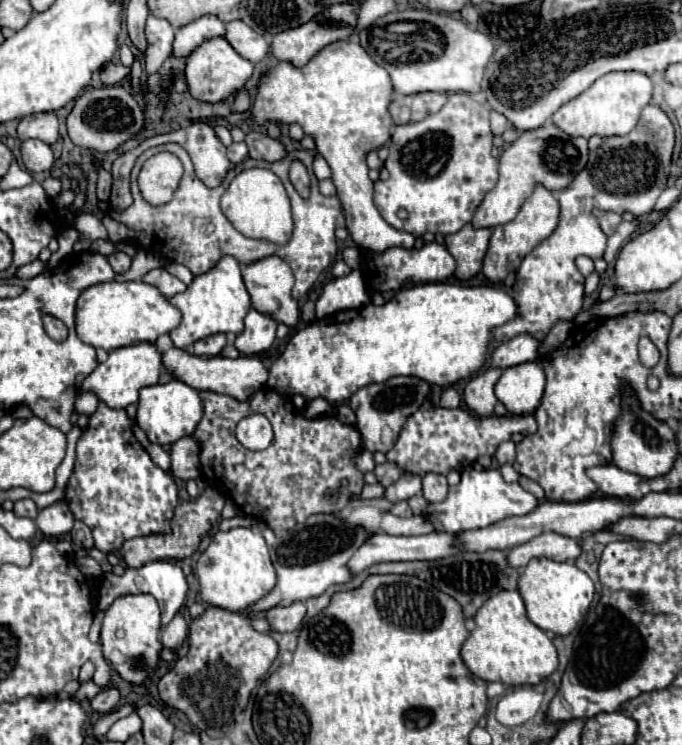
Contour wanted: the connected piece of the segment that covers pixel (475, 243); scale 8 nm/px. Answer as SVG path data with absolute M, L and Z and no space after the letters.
M466 224L456 234L446 236L446 248L456 258L456 278L468 280L478 274L482 268L484 254L488 250L490 242L490 228L474 228L472 224Z

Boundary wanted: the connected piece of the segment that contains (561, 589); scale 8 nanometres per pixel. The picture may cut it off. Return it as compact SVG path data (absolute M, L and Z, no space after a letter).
M534 558L530 560L530 564L524 568L522 576L518 578L518 586L516 592L522 596L524 604L526 604L526 612L528 612L528 618L542 630L548 631L548 637L553 639L557 636L554 634L560 634L560 636L567 636L564 634L570 634L578 624L580 620L586 616L590 604L592 604L592 598L594 598L594 587L592 580L588 578L586 572L578 570L574 566L574 562L554 562L554 560L548 560L548 558Z

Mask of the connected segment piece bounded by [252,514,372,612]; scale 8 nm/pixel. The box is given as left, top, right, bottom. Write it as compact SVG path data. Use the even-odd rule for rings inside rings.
M312 514L306 522L296 524L294 530L282 534L278 542L270 548L272 564L278 574L274 590L254 604L254 612L270 610L274 606L286 606L296 600L308 600L322 596L334 584L348 584L354 578L354 572L348 566L348 560L354 552L372 536L362 526L352 526L346 520L336 518L334 514Z

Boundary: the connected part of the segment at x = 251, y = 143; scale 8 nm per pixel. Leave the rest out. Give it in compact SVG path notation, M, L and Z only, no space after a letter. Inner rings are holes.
M250 130L246 134L246 140L248 144L248 154L250 158L256 158L256 160L266 160L266 162L278 162L286 156L286 148L280 140L274 140L270 136L266 136L264 132L258 132L258 130Z

